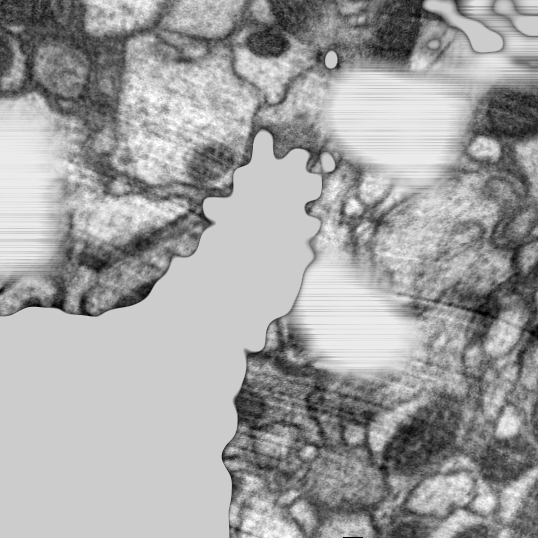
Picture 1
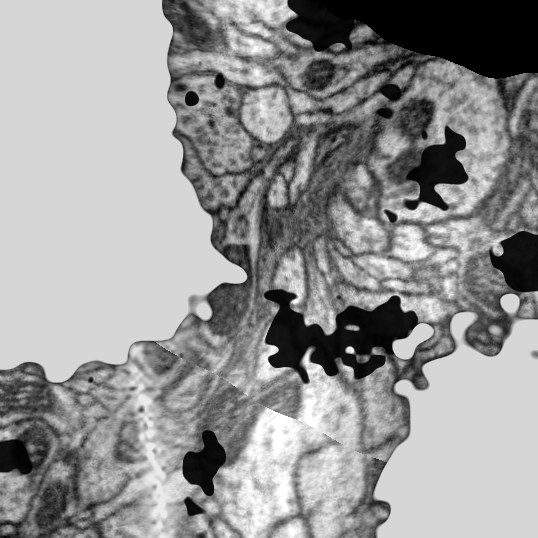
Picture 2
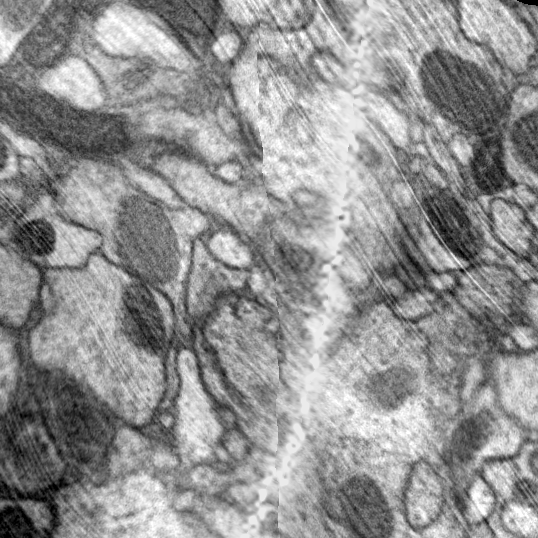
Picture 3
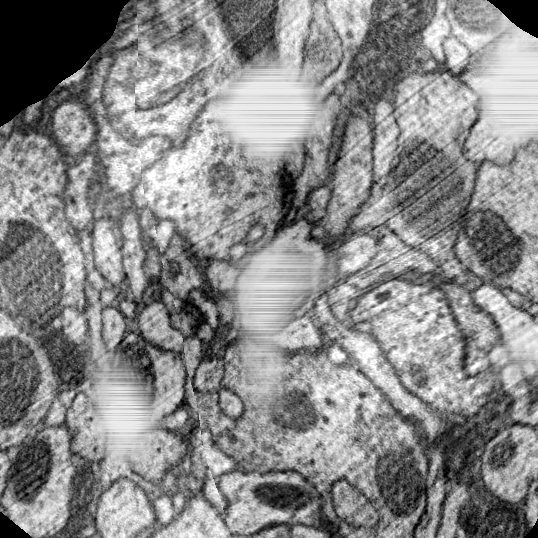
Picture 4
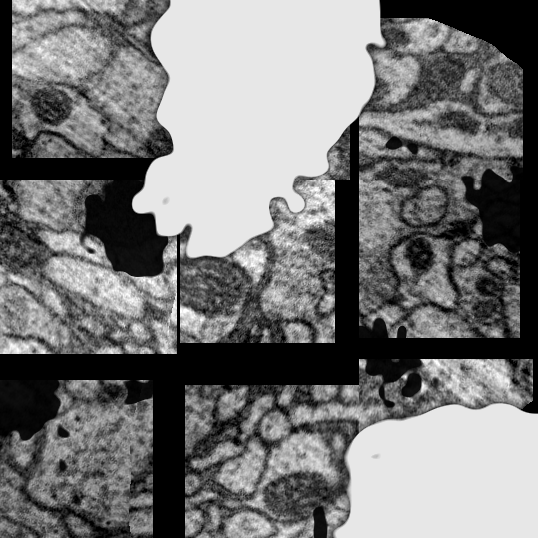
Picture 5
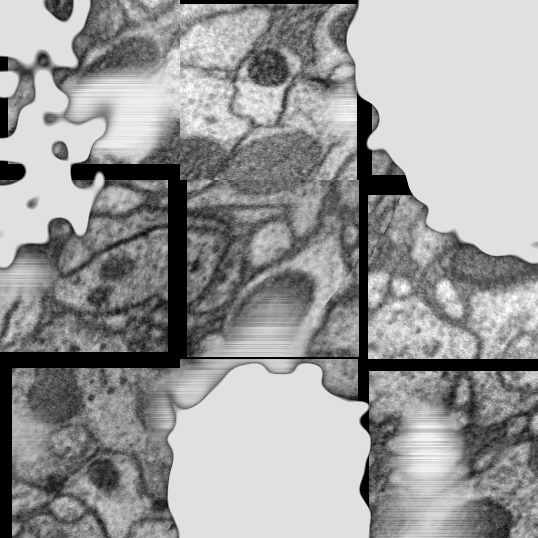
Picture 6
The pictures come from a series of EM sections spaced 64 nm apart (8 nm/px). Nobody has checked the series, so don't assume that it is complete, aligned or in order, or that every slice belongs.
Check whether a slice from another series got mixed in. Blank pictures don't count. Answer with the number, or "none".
2

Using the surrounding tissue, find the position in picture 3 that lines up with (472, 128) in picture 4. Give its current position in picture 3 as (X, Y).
(78, 227)

